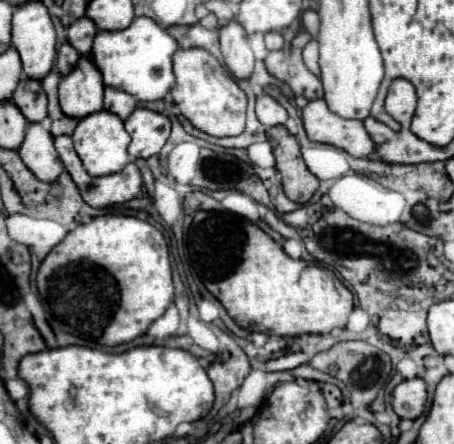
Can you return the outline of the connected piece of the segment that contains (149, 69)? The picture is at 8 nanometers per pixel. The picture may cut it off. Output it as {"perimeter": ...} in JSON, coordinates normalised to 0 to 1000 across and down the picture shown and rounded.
{"perimeter":[[[308,36],[295,41],[295,50],[278,68],[220,68],[216,86],[207,86],[203,135],[225,158],[233,194],[286,203],[286,212],[295,212],[308,230],[335,230],[357,225],[366,212],[374,212],[388,185],[379,126],[392,108],[396,99],[357,59],[348,59],[335,41]]]}

